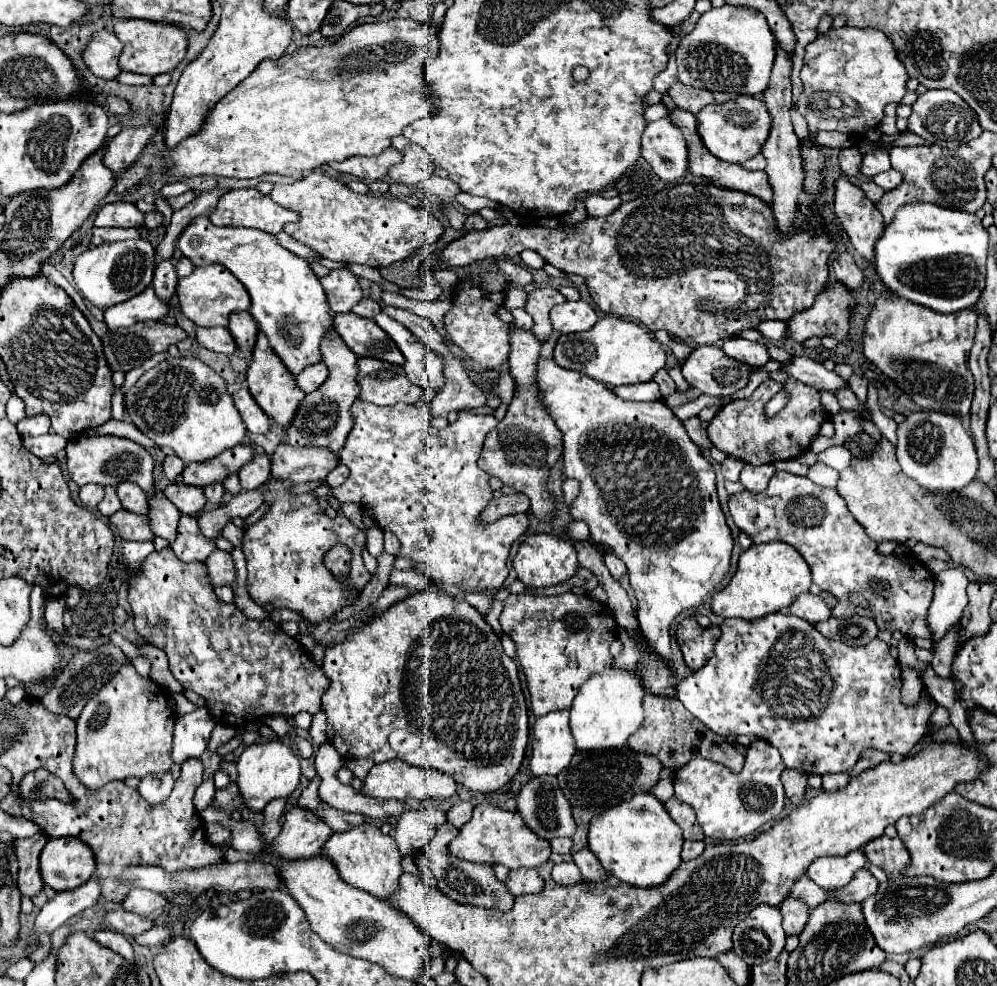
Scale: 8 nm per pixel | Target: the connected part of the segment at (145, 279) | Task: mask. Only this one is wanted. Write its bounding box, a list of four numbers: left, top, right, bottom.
[74,238,154,308]

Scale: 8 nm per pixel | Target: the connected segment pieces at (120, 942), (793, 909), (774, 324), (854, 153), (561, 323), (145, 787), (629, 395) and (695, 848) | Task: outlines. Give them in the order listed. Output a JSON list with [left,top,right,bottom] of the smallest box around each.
[[92,930,134,964],[782,898,810,936],[758,320,788,342],[840,146,862,176],[550,302,598,334],[138,772,174,804],[612,382,660,402],[682,840,704,862]]

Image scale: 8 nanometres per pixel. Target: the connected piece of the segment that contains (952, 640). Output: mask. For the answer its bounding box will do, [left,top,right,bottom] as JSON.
[932,628,958,678]

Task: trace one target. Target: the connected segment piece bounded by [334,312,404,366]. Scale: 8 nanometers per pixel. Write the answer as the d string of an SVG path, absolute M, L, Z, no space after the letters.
M352 312L336 314L334 324L346 346L358 356L370 356L378 360L386 360L392 364L404 364L404 356L394 344L394 340L374 322L360 316L354 316Z

